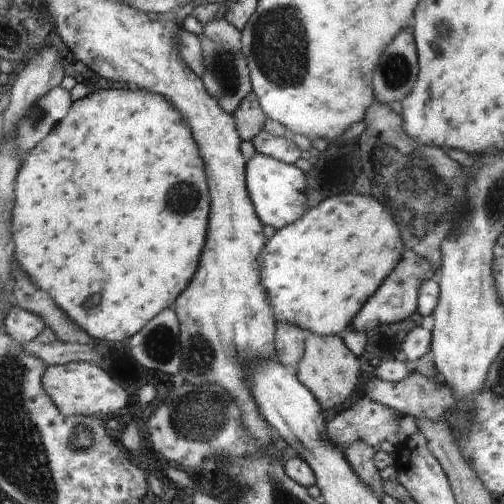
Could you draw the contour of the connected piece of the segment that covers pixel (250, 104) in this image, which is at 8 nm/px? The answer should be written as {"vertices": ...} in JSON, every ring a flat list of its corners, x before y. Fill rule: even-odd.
{"vertices":[[253,91,244,96,235,117,239,135,246,141,251,141,263,129,267,119]]}

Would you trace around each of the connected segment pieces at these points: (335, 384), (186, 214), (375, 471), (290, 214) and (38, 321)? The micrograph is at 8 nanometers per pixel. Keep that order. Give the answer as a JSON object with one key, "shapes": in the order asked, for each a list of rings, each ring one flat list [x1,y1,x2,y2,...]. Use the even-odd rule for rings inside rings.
{"shapes":[[[309,334,305,342,304,356,302,362,298,362,295,372,304,385,316,397,324,414,329,415,330,410,336,410,344,406,344,402,354,394,356,380,360,374,358,360,350,352,342,335,330,335,326,337]],[[98,90,88,98,78,99,67,116,30,154,19,172,15,182,16,208,14,208,14,238,18,246,18,258,28,270,28,274,36,280,34,284,44,291,50,292,58,306,62,306,81,328,84,328,99,343,122,342,132,339,155,320,158,315,174,306,180,294,190,286,194,276,198,274,200,262,207,248,210,234,210,214,212,214,213,198,210,197,207,162,196,142,192,128,188,126,186,116,162,94,154,94,148,90],[54,240,66,240,70,246,66,250,54,250]],[[352,442,346,448,342,449,348,464,351,464,352,470,360,480,370,486,372,490,382,499,385,494,382,492,382,477,379,474,379,466,374,465,374,450,368,444,362,442]],[[257,152,248,159,247,179,255,211,264,225,270,224,277,231,302,219,306,214,306,176,298,167]],[[18,304,9,312,5,324,10,336,14,337,20,344,26,345,35,339,47,328,42,316,22,309]]]}

